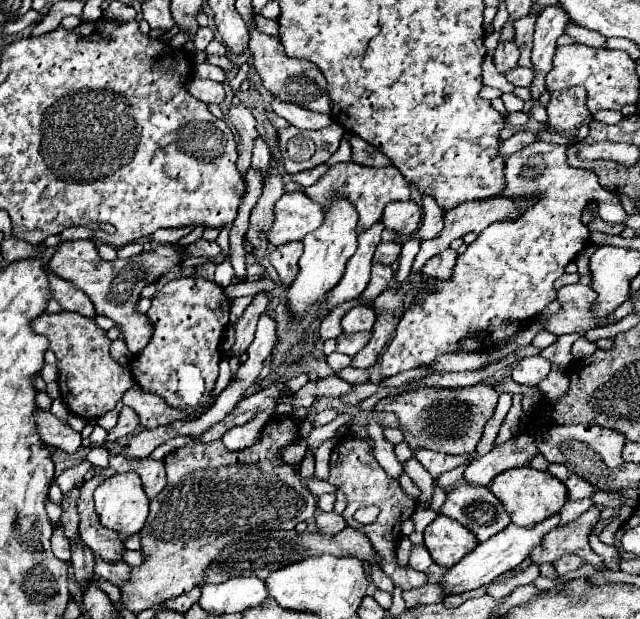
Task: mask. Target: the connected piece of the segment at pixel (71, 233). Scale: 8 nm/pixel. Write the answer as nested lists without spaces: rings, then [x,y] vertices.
[[[86,226],[70,227],[62,231],[62,233],[60,233],[60,237],[62,241],[90,239],[93,237],[93,231]]]

